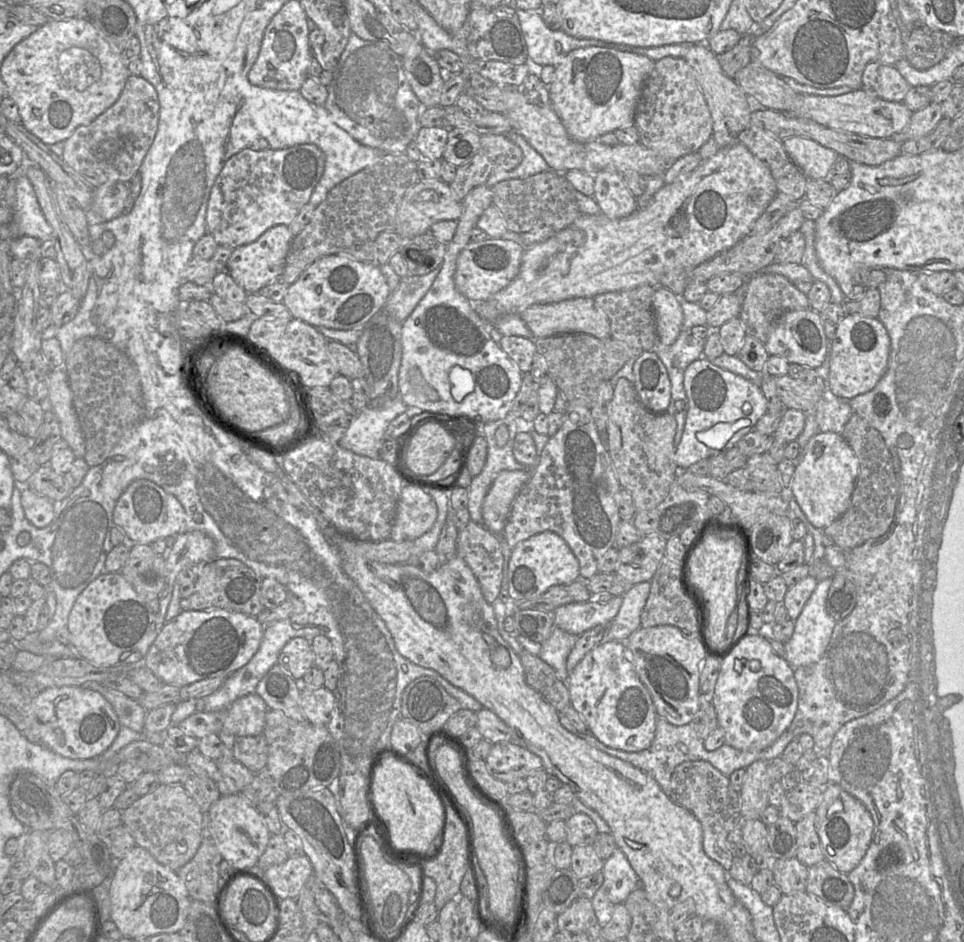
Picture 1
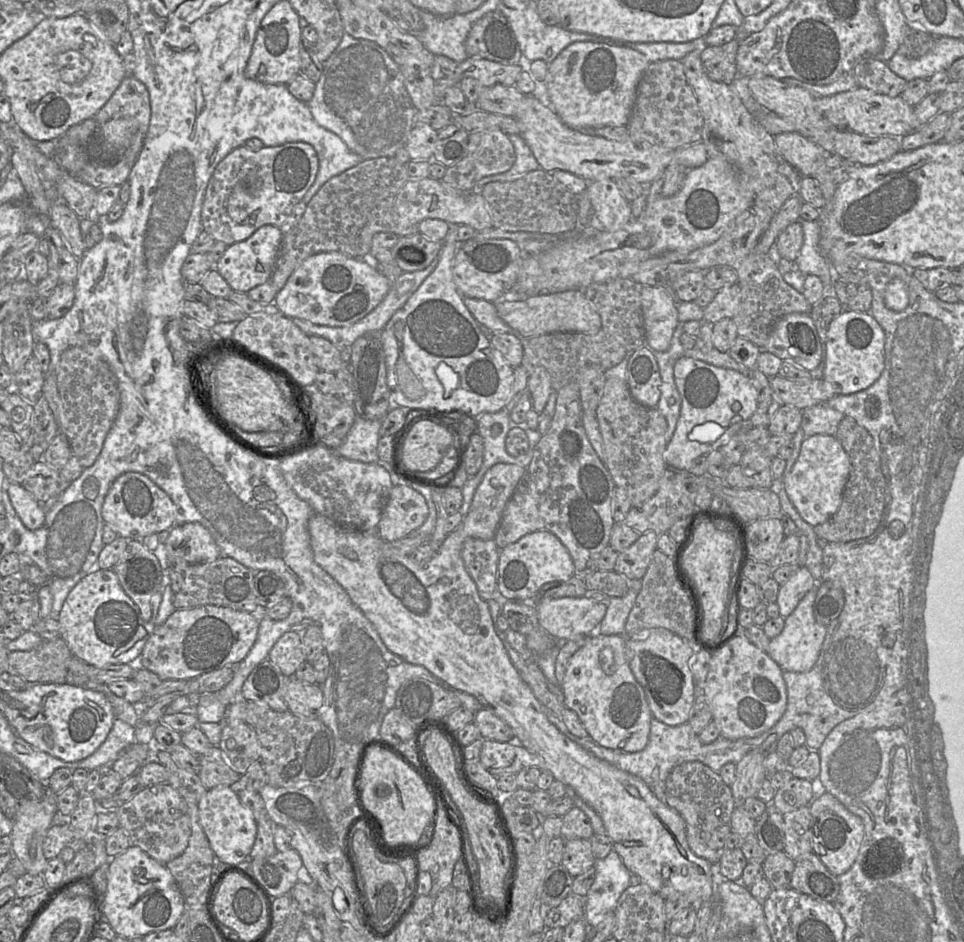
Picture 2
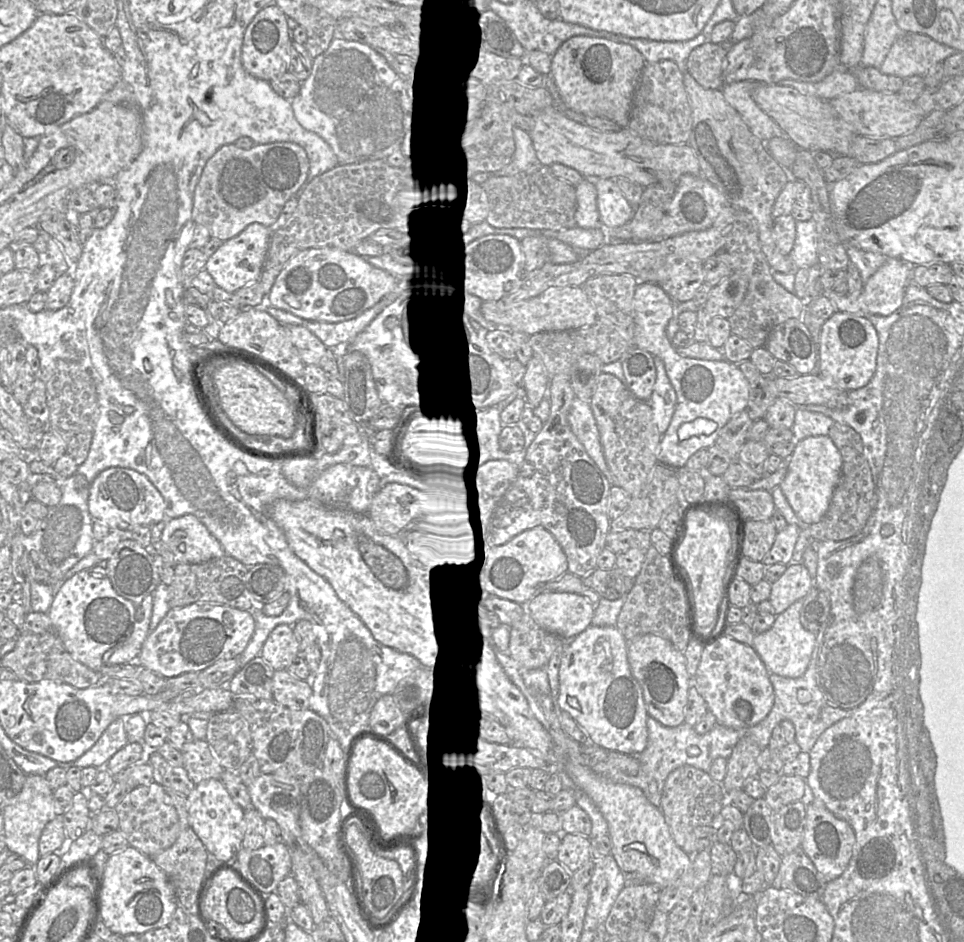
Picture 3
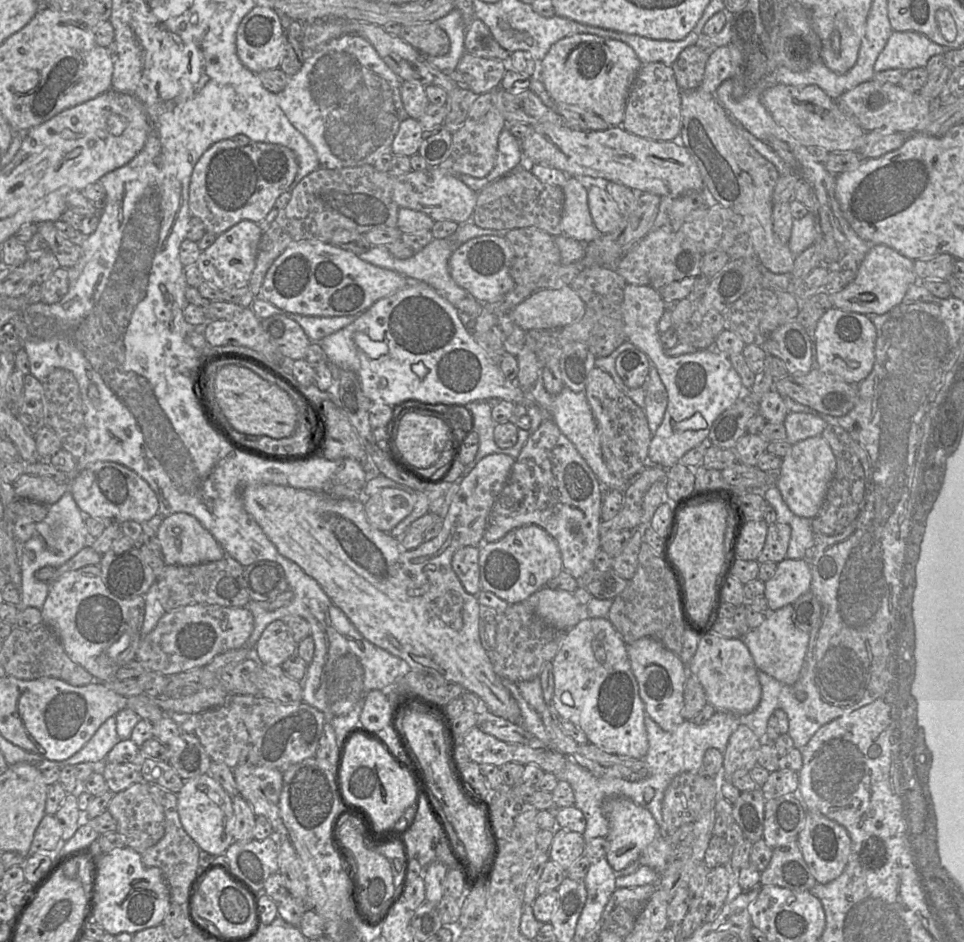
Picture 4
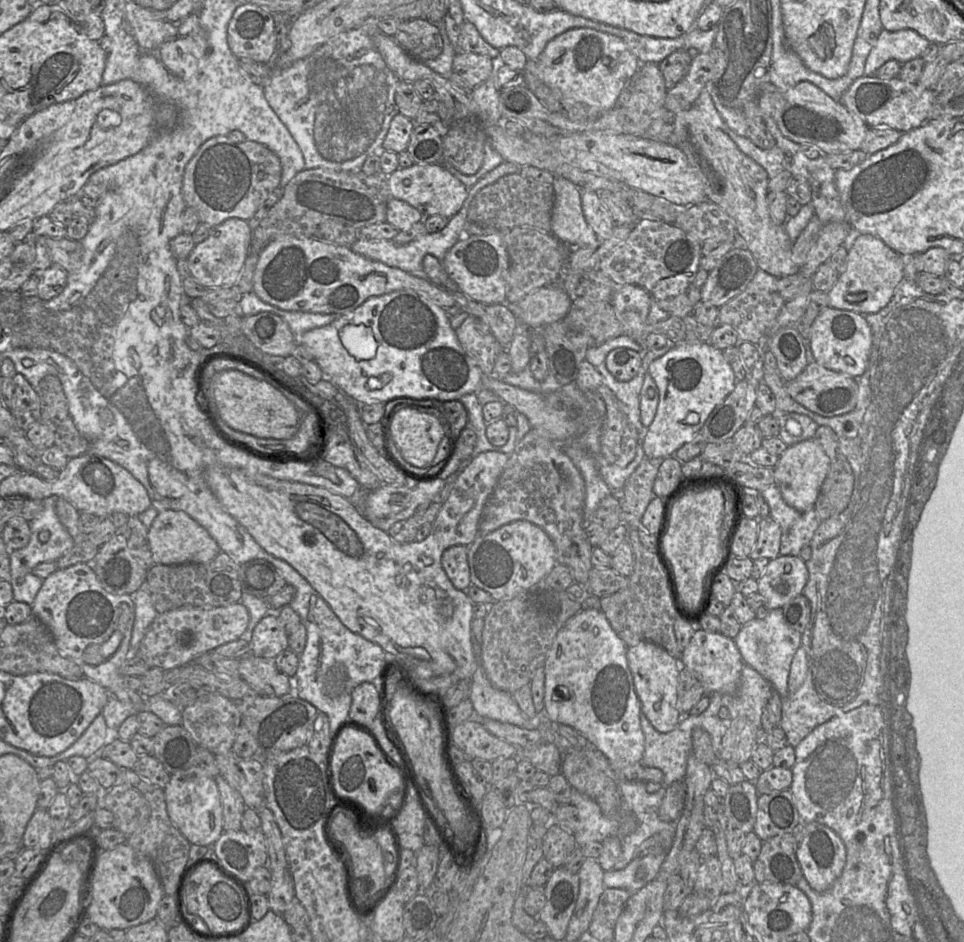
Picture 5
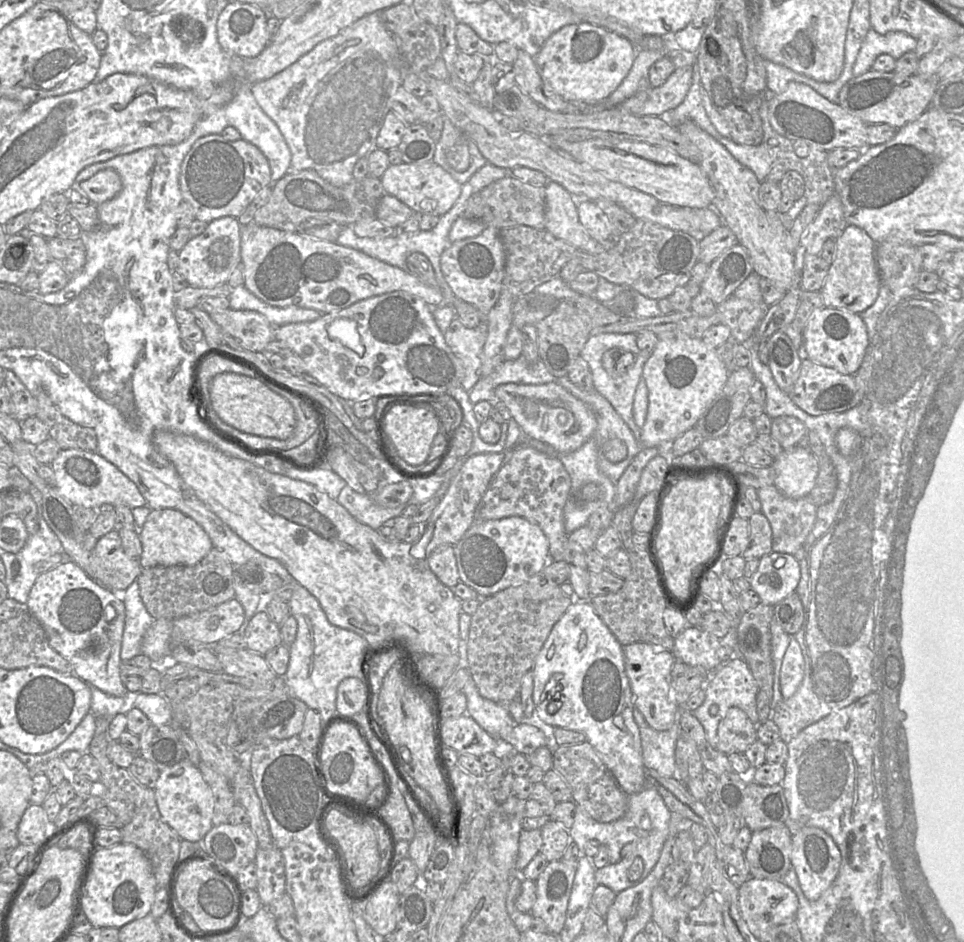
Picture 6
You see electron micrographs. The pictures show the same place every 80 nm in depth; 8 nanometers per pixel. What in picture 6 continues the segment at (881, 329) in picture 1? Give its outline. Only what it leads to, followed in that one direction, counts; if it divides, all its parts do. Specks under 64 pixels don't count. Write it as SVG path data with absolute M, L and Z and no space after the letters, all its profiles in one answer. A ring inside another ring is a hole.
M825 306L812 312L803 330L803 338L810 360L848 375L858 371L869 345L867 327L859 314Z

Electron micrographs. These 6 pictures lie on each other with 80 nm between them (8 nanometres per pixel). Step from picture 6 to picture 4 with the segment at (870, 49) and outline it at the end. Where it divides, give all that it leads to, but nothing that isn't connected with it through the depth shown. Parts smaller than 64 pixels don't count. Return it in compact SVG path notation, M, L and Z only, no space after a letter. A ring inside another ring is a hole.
M893 31L874 64L874 71L900 69L905 72L925 67L932 56L941 55L945 50L921 33Z

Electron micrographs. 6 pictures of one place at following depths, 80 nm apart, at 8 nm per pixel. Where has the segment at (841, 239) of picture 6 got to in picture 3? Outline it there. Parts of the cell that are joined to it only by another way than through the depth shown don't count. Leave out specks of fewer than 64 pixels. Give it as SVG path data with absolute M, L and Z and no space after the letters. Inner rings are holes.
M898 258L886 262L864 283L857 300L845 299L833 290L823 291L837 310L841 312L864 313L887 316L902 304L906 288L912 282L912 265Z

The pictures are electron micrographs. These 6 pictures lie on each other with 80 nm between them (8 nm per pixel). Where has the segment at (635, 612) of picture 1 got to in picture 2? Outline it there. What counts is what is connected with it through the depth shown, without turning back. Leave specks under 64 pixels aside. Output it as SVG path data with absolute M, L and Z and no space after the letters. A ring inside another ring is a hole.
M630 589L623 596L608 599L605 616L596 628L597 633L625 636L625 623L638 593Z

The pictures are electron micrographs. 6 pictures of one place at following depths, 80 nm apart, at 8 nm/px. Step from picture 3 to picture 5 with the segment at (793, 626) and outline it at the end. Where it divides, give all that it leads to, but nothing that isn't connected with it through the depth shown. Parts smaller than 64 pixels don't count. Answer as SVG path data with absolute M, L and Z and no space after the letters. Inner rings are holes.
M781 609L769 610L763 619L754 619L742 626L734 642L745 665L752 667L770 682L781 698L788 692L788 677L793 657L802 645L802 633L790 628Z

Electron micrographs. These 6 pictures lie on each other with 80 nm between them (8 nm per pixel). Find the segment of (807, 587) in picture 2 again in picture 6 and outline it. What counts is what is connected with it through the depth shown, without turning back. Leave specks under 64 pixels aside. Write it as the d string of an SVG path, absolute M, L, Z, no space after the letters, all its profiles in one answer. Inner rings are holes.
M771 552L759 559L759 566L749 582L762 603L774 606L795 593L800 578L800 563L793 555Z

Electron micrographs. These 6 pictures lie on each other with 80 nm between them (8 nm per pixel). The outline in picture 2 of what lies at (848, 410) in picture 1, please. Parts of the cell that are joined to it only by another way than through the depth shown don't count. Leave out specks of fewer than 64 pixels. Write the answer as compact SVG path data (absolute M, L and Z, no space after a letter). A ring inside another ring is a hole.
M824 403L818 404L802 410L800 430L806 437L815 434L835 435L844 417L840 411Z

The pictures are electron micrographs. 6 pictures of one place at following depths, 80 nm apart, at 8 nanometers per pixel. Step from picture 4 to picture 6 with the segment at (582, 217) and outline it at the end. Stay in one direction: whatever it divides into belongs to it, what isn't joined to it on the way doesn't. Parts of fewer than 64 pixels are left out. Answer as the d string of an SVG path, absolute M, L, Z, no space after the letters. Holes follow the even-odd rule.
M549 181L545 185L545 230L555 238L587 252L598 255L612 244L593 239L581 224L577 200L560 184Z

